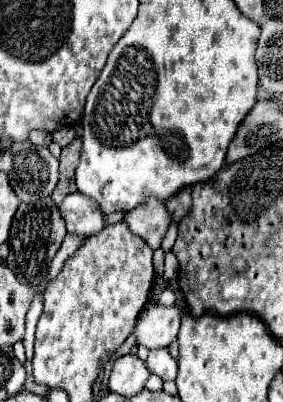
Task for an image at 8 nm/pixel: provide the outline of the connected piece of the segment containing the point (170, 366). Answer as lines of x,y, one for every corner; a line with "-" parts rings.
157,348
149,352
147,366
153,374
157,374
163,380
175,380
177,378
177,362
171,358
167,348

